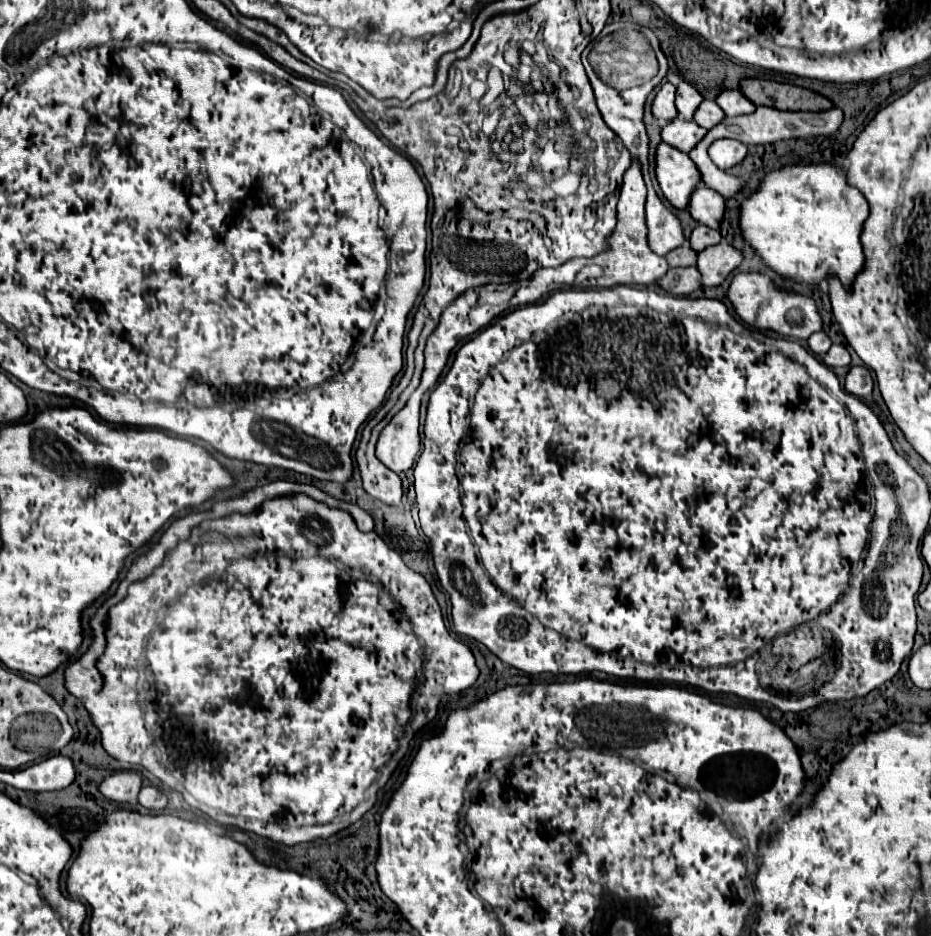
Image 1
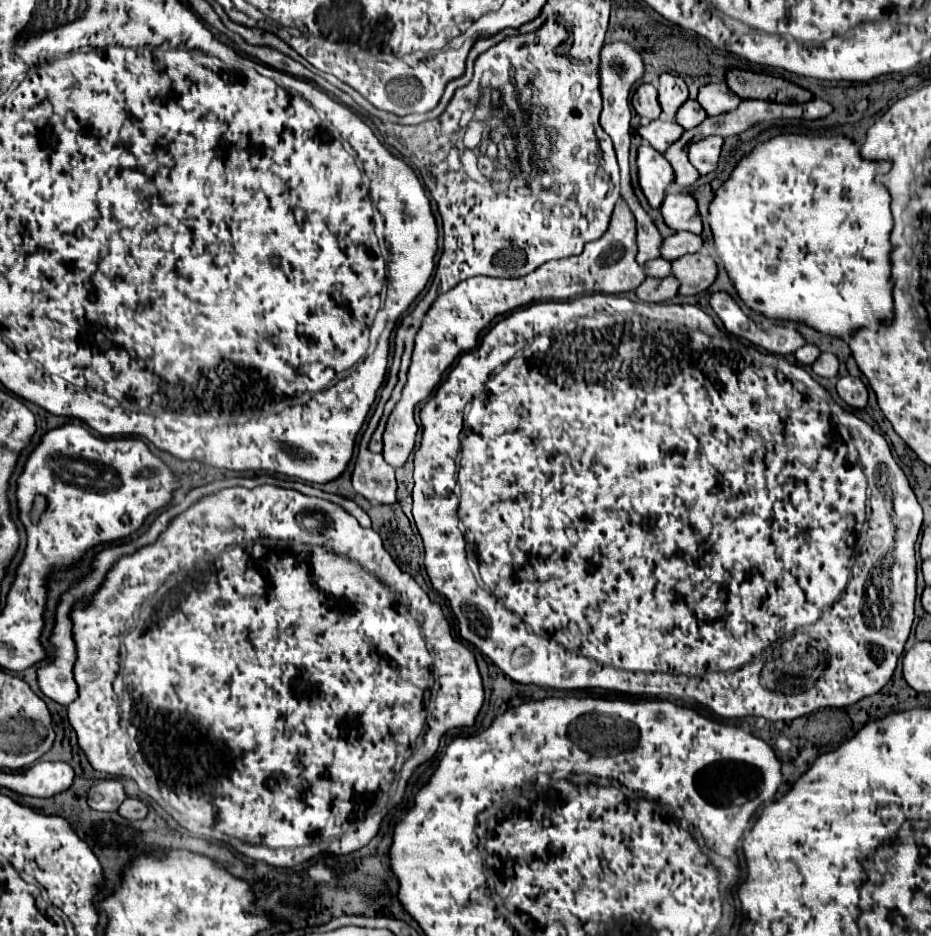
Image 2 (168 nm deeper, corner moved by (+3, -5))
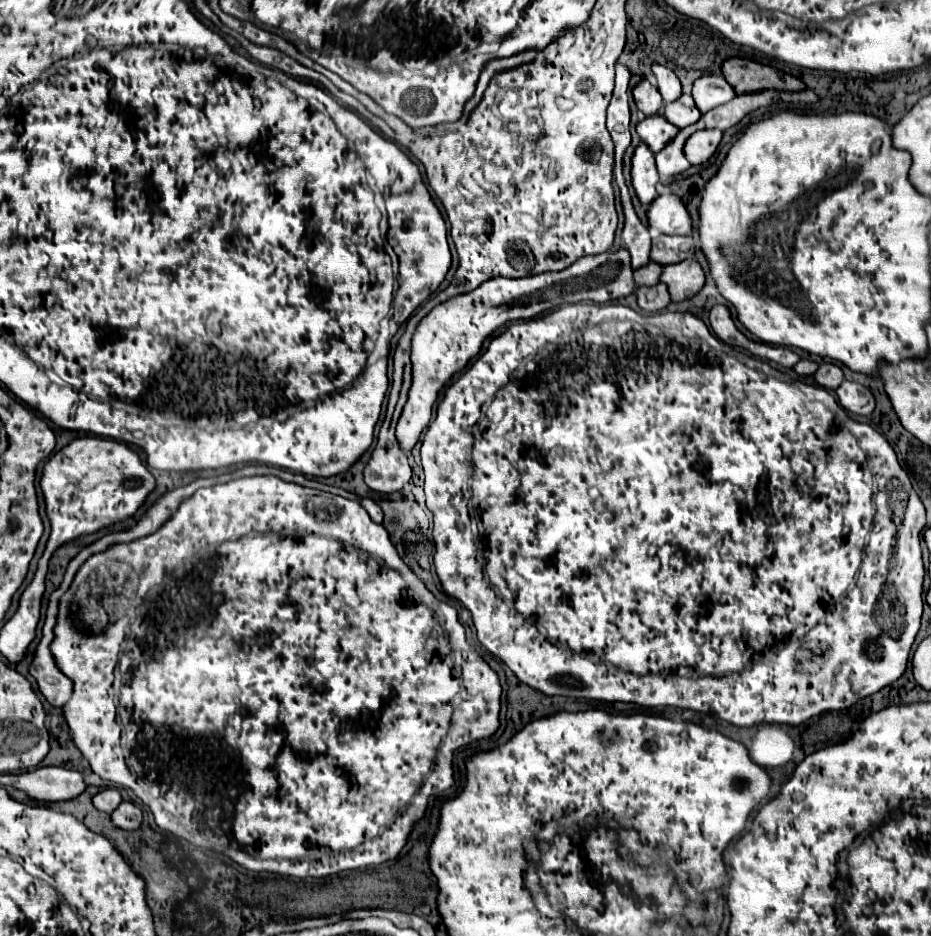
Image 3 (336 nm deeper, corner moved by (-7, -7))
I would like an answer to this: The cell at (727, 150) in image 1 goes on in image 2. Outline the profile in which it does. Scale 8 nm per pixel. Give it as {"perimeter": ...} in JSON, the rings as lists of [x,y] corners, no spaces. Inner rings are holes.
{"perimeter":[[[708,136],[708,138],[692,142],[692,146],[688,148],[688,160],[702,176],[716,168],[720,150],[722,150],[722,142],[724,140],[720,136]]]}

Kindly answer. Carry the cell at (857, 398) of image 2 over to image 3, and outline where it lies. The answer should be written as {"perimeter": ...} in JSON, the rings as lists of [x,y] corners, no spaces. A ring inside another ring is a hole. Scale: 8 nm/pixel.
{"perimeter":[[[842,382],[840,388],[836,390],[840,404],[854,414],[868,416],[874,410],[874,396],[868,388],[856,382]]]}

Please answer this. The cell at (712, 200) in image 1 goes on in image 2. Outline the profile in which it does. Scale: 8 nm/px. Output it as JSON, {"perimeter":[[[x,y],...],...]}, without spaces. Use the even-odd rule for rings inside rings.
{"perimeter":[[[666,194],[662,200],[662,208],[660,208],[662,220],[668,228],[672,228],[674,232],[686,230],[692,234],[700,234],[702,232],[702,222],[698,216],[698,208],[696,208],[696,200],[690,194]]]}

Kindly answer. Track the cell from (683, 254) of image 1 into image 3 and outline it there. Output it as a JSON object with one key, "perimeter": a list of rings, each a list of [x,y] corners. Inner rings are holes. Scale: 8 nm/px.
{"perimeter":[[[650,262],[648,266],[642,266],[636,270],[636,284],[638,286],[654,286],[660,282],[662,266],[656,262]]]}

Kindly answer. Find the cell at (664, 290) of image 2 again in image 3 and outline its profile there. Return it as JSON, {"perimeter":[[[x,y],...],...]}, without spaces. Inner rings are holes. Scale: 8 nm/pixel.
{"perimeter":[[[656,284],[656,286],[640,286],[636,290],[636,296],[638,296],[638,306],[646,312],[658,312],[658,310],[664,310],[672,298],[668,294],[668,286],[666,284]]]}

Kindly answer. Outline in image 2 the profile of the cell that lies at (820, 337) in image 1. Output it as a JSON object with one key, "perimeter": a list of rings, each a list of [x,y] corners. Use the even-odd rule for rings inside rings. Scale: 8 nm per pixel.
{"perimeter":[[[806,344],[806,346],[802,346],[794,352],[796,362],[802,364],[802,366],[810,366],[818,356],[820,356],[820,350],[816,346],[810,346],[810,344]]]}

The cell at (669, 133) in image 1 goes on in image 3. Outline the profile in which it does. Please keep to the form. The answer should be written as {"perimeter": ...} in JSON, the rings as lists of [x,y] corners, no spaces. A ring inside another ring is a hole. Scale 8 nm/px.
{"perimeter":[[[648,116],[636,126],[636,132],[648,144],[648,148],[658,154],[668,142],[672,142],[672,138],[676,138],[680,128],[672,126],[664,116]]]}

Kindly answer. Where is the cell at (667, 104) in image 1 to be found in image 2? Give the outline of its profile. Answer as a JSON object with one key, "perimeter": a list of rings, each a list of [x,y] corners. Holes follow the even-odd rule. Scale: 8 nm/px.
{"perimeter":[[[652,84],[638,86],[636,92],[634,92],[634,96],[632,96],[632,106],[646,120],[658,118],[660,104],[658,104],[658,92],[656,92],[656,88]]]}

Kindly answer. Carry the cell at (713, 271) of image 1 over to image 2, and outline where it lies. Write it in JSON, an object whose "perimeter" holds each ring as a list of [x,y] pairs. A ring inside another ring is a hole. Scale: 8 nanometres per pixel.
{"perimeter":[[[698,252],[672,260],[672,274],[680,282],[678,294],[690,296],[704,292],[716,280],[718,268],[710,256]]]}

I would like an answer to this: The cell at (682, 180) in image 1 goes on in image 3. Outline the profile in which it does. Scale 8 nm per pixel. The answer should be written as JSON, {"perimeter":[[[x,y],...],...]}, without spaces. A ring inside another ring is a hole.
{"perimeter":[[[642,142],[632,156],[632,184],[636,188],[636,194],[644,206],[650,206],[658,192],[656,184],[660,182],[660,174],[656,168],[654,152]]]}

